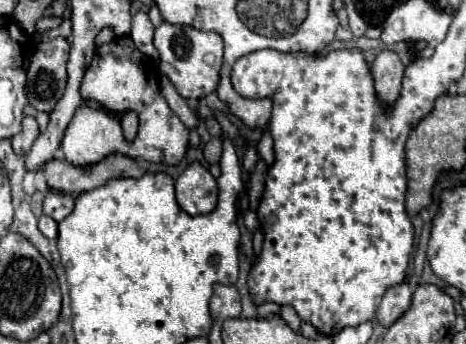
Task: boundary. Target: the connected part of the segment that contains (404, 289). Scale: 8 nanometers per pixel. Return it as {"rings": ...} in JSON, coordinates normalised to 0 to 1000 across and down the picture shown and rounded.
{"rings":[[[878,826],[843,831],[826,849],[809,895],[809,930],[830,953],[873,907],[878,884],[882,884],[882,831]]]}

